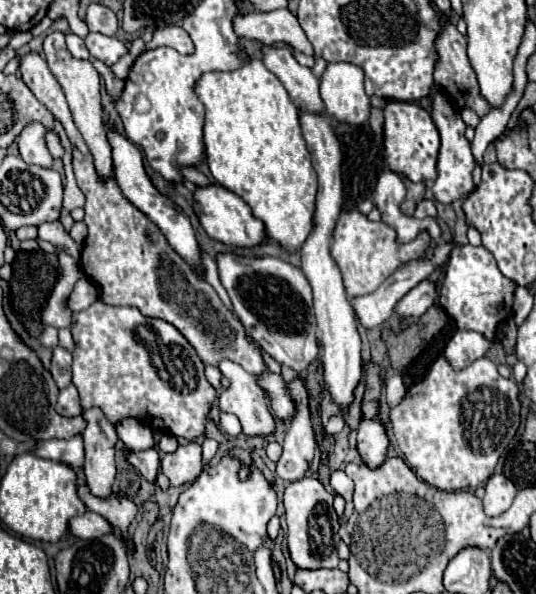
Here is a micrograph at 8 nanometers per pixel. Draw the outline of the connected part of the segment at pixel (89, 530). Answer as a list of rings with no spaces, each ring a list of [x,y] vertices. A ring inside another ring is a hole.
[[[85,511],[81,517],[69,521],[69,533],[77,539],[97,539],[105,533],[113,533],[113,527],[97,513]]]

